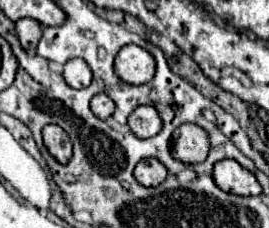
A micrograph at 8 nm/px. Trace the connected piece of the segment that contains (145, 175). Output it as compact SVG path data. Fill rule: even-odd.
M142 159L136 169L134 177L144 187L158 187L166 179L166 167L158 159Z

